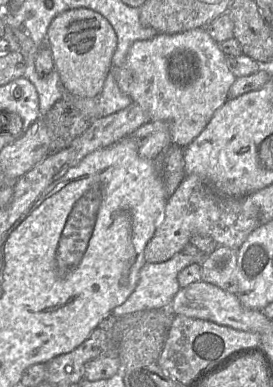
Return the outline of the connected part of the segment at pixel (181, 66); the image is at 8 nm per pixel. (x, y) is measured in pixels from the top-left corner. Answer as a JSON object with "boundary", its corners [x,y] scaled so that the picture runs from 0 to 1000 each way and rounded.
{"boundary":[[[722,72],[626,90],[579,85],[549,103],[491,109],[469,132],[454,163],[436,176],[421,178],[421,207],[440,233],[465,243],[480,253],[484,264],[513,271],[546,292],[553,313],[601,313],[619,320],[630,370],[681,380],[747,336],[784,292],[839,256],[839,230],[861,212],[864,199],[839,181],[832,171],[832,147],[802,124],[802,114],[773,98],[751,72]]]}

